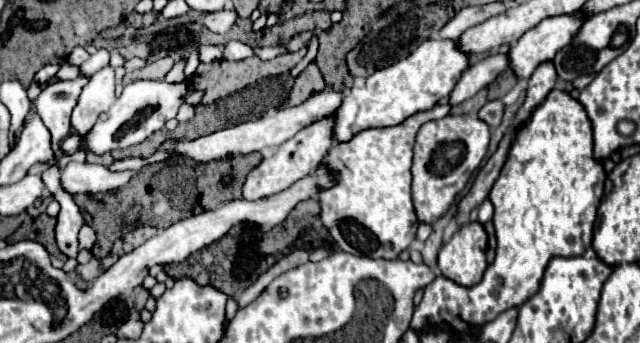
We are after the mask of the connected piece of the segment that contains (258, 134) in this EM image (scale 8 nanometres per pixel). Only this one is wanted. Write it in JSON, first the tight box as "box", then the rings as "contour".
{"box":[163,87,343,163],"contour":[[[327,87],[327,89],[311,95],[305,103],[301,103],[297,107],[279,109],[279,111],[273,111],[273,113],[261,117],[261,119],[247,121],[247,123],[241,123],[241,125],[235,125],[235,127],[229,127],[229,129],[221,129],[221,131],[215,131],[211,135],[199,137],[195,141],[173,141],[173,139],[169,139],[169,141],[163,143],[163,149],[175,147],[181,155],[187,155],[195,161],[205,163],[205,161],[211,161],[211,159],[225,159],[225,157],[235,157],[235,155],[241,155],[241,153],[261,151],[265,147],[279,147],[281,143],[291,139],[295,133],[299,133],[307,125],[333,115],[333,111],[337,111],[341,101],[343,101],[343,93]]]}

